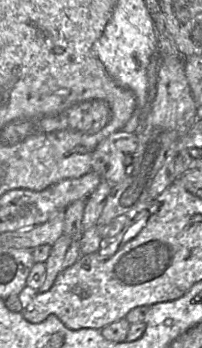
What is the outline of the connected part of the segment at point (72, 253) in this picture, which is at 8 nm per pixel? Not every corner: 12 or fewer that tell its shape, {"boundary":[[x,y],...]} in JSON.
{"boundary":[[62,234],[45,261],[47,292],[80,257],[80,239]]}

